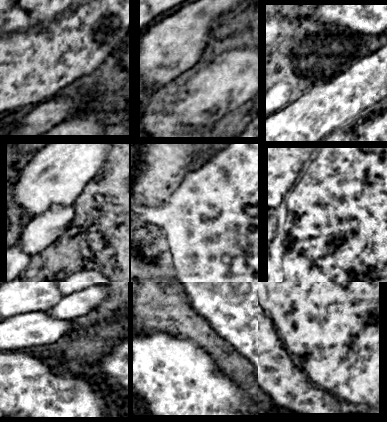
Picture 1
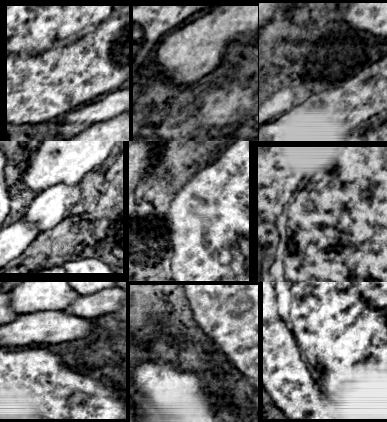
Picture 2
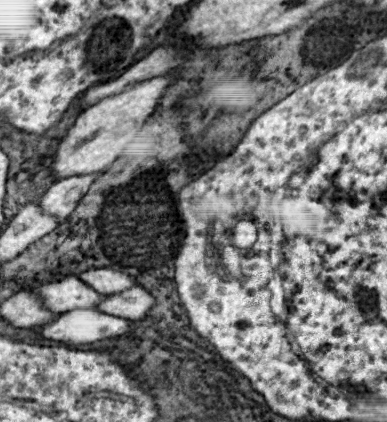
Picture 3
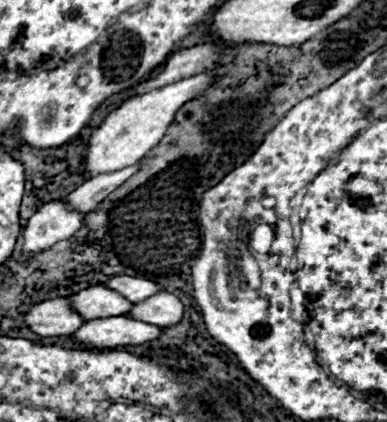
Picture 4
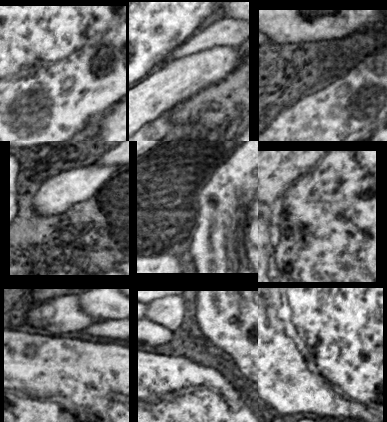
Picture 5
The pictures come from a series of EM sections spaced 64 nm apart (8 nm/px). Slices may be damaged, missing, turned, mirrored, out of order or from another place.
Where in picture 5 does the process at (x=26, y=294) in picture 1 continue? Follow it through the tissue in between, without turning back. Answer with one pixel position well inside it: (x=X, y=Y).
(x=107, y=302)

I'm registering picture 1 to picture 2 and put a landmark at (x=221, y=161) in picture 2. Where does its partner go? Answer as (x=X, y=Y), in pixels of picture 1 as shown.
(x=221, y=159)

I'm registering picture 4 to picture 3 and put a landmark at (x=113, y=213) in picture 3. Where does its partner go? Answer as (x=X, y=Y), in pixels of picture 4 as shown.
(x=129, y=221)

